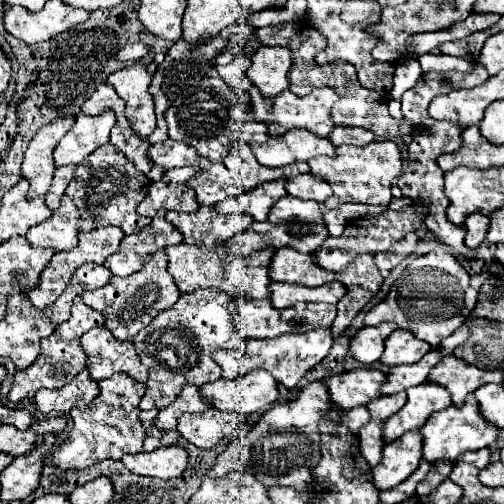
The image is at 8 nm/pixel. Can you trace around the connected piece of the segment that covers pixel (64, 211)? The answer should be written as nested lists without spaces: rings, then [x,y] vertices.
[[[63,197],[61,199],[61,207],[41,225],[29,229],[29,233],[25,235],[27,241],[33,247],[41,247],[41,249],[53,249],[53,251],[69,251],[77,245],[77,207],[73,205],[71,197]]]

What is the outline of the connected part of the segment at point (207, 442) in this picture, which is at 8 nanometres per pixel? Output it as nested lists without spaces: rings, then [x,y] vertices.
[[[209,407],[203,413],[183,413],[179,417],[177,431],[189,443],[201,449],[211,449],[213,445],[217,445],[219,439],[236,436],[239,426],[240,420],[237,413],[219,411],[219,409]]]

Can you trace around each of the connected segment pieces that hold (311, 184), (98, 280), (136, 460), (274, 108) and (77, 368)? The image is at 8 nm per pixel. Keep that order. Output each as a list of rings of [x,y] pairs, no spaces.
[[[303,173],[303,175],[297,175],[297,177],[293,177],[293,179],[287,179],[285,189],[287,189],[287,193],[293,195],[293,197],[313,199],[313,201],[317,201],[317,203],[323,203],[323,201],[331,195],[329,183],[325,183],[325,181],[321,181],[321,179],[315,179],[315,177],[309,175],[309,173]]]
[[[85,263],[79,271],[77,271],[77,279],[81,283],[83,289],[99,289],[105,283],[109,283],[111,279],[111,271],[105,271],[103,265],[95,265],[89,267],[89,263]]]
[[[171,445],[171,447],[159,447],[157,451],[151,453],[125,455],[121,461],[135,475],[173,479],[185,471],[187,453],[183,447]]]
[[[329,87],[323,89],[313,89],[309,95],[305,97],[297,97],[293,95],[289,89],[285,89],[281,95],[273,97],[273,99],[265,99],[263,103],[257,105],[257,115],[261,115],[261,121],[267,121],[269,125],[269,135],[277,137],[283,135],[289,129],[307,129],[313,131],[313,135],[321,135],[327,137],[333,131],[333,121],[331,121],[331,105],[337,101],[337,93]]]
[[[81,297],[73,299],[73,307],[71,307],[71,319],[57,325],[57,329],[53,331],[53,335],[41,339],[41,355],[39,359],[25,371],[17,371],[15,373],[15,381],[13,387],[9,391],[9,401],[11,403],[19,403],[23,399],[31,399],[35,395],[37,389],[45,387],[45,389],[61,389],[65,387],[77,373],[81,373],[85,369],[85,353],[81,351],[79,339],[83,333],[87,333],[93,327],[101,327],[103,325],[103,315],[93,311],[91,307],[87,307]]]

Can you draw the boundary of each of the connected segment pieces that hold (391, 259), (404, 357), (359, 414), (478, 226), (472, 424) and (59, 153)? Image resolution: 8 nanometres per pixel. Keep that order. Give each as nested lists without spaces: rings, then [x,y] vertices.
[[[389,252],[378,253],[375,255],[375,264],[381,272],[385,273],[391,271],[395,265],[399,264],[407,256]]]
[[[397,329],[393,331],[393,335],[385,341],[385,351],[381,355],[381,363],[387,367],[395,367],[395,365],[413,365],[417,363],[431,347],[417,339],[411,331],[405,329]]]
[[[355,407],[353,411],[345,413],[345,415],[341,417],[341,421],[343,421],[345,425],[349,425],[353,431],[359,431],[359,429],[369,421],[369,413],[367,413],[365,407]]]
[[[473,213],[473,215],[469,215],[469,219],[465,219],[465,229],[467,229],[465,245],[475,249],[485,239],[485,231],[489,229],[489,219],[481,213]]]
[[[469,395],[465,399],[463,407],[451,405],[445,411],[437,411],[437,415],[431,415],[429,423],[425,423],[425,427],[421,429],[421,435],[423,435],[423,459],[429,463],[435,463],[439,459],[455,461],[465,451],[479,451],[483,447],[493,447],[495,439],[499,435],[499,429],[489,425],[481,417],[477,399],[473,395]]]
[[[103,111],[97,117],[87,117],[79,113],[73,127],[57,143],[53,159],[55,167],[61,165],[81,165],[97,147],[109,143],[109,133],[115,125],[113,111]]]

